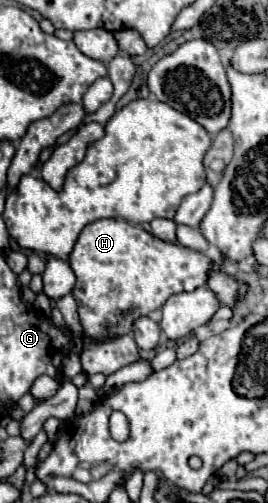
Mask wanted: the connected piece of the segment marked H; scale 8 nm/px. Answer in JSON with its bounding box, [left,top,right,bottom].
[68,219,212,339]

